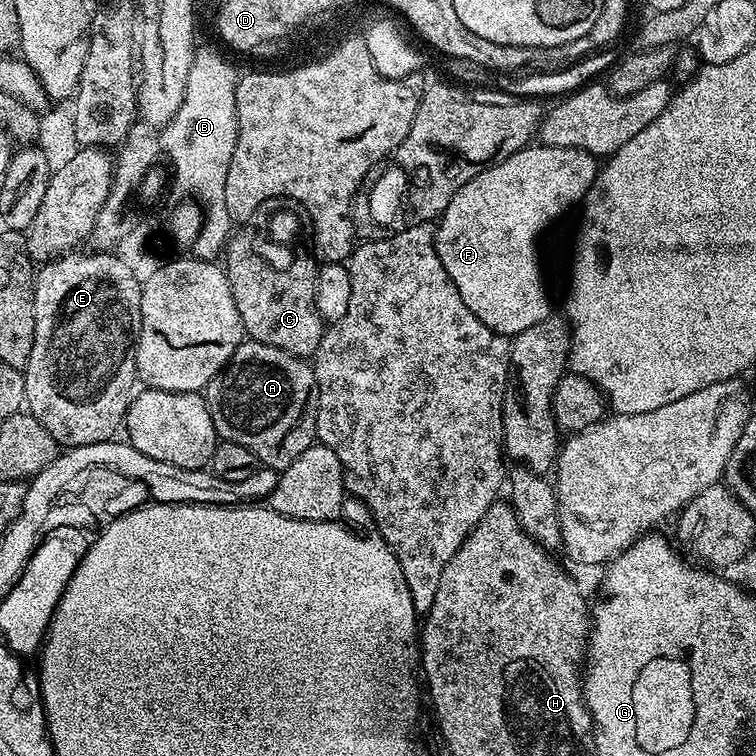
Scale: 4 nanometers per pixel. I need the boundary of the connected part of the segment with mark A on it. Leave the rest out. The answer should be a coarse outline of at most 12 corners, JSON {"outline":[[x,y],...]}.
{"outline":[[244,339],[202,395],[283,470],[316,440],[316,369]]}

